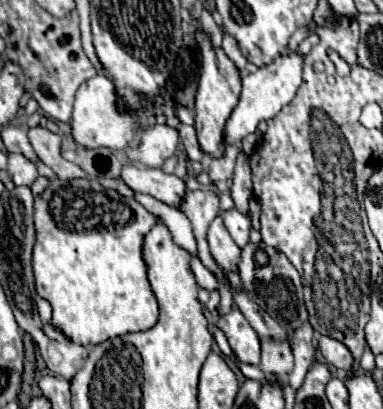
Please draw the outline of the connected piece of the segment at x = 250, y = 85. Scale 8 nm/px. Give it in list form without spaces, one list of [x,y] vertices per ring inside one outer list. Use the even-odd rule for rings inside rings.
[[[293,50],[291,54],[279,54],[271,64],[259,68],[253,74],[243,76],[243,90],[241,90],[239,104],[233,110],[233,114],[229,116],[227,126],[225,126],[225,142],[227,144],[235,142],[235,140],[243,140],[247,134],[255,132],[255,128],[261,120],[271,120],[285,104],[289,104],[293,100],[293,96],[301,84],[303,64],[305,64],[303,54]]]

